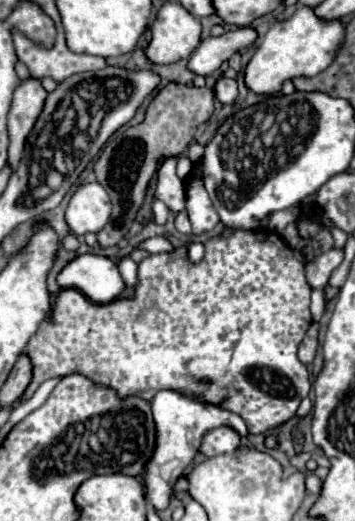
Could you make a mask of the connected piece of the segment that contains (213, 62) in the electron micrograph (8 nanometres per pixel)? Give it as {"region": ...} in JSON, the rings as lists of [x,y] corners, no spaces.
{"region":[[[252,28],[228,30],[222,36],[218,36],[218,40],[212,36],[204,38],[190,56],[188,70],[194,74],[208,76],[214,70],[218,70],[234,52],[254,44],[254,40],[256,40],[256,30]]]}

